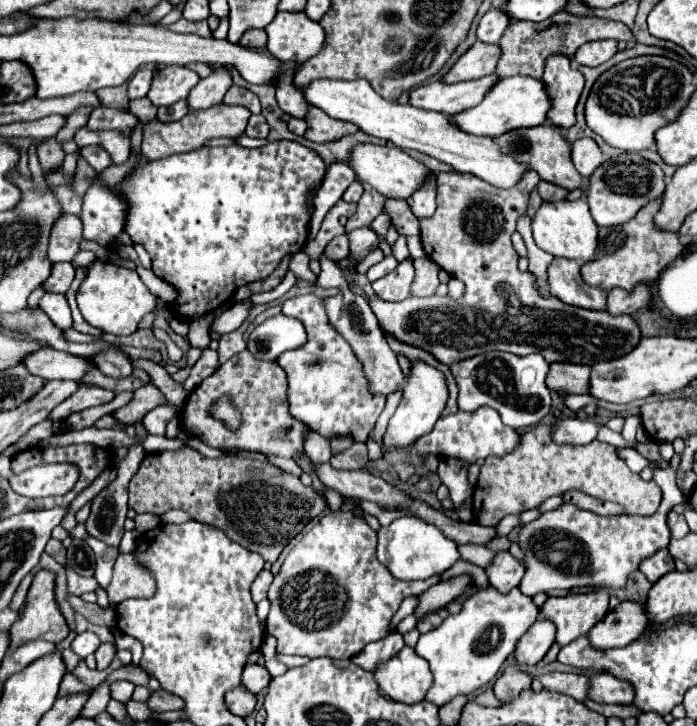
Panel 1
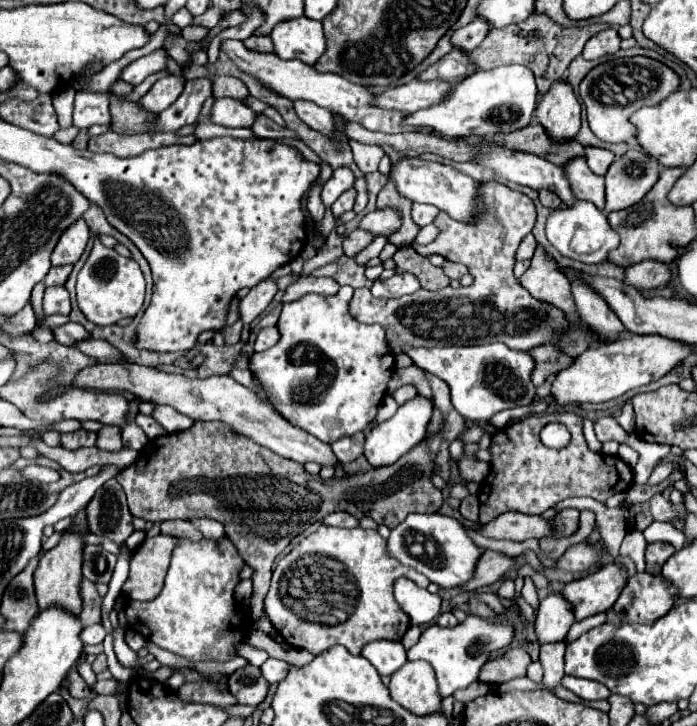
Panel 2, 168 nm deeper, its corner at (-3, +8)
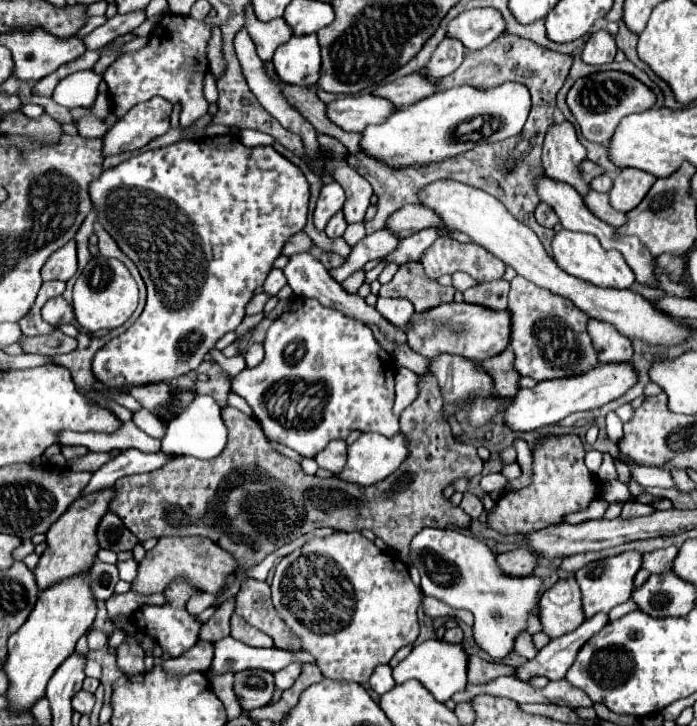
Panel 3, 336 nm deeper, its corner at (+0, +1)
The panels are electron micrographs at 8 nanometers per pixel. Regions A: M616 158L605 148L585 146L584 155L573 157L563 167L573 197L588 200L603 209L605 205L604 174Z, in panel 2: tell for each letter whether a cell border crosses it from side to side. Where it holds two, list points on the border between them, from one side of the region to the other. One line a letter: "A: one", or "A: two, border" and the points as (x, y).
A: two, border (584, 154), (588, 167), (596, 174), (603, 176)

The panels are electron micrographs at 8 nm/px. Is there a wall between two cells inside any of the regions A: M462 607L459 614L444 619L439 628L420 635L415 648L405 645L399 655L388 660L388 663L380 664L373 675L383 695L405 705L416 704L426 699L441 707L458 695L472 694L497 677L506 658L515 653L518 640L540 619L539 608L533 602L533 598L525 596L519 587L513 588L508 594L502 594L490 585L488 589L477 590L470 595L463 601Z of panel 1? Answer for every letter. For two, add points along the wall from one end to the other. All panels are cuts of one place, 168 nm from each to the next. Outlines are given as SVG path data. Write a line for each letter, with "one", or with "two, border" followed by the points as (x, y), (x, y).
A: two, border (414, 648), (415, 653), (428, 664), (432, 675), (432, 684), (425, 694), (426, 698)

